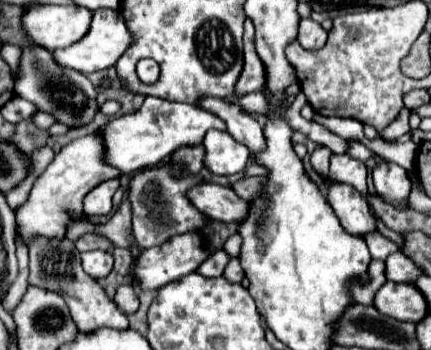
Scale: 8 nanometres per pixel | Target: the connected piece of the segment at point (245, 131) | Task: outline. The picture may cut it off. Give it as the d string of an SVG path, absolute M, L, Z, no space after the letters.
M200 98L198 106L220 116L228 126L228 132L238 142L246 144L254 156L266 150L266 138L260 124L254 118L250 118L238 104L228 104L222 98Z

